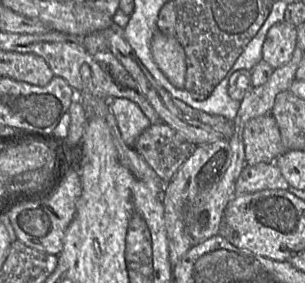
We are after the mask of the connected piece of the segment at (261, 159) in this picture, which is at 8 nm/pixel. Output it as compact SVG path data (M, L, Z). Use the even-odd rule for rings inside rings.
M271 113L250 119L243 129L242 140L247 165L274 163L283 153L279 126Z

